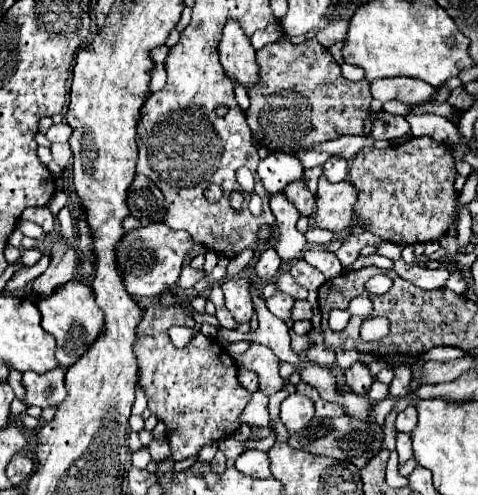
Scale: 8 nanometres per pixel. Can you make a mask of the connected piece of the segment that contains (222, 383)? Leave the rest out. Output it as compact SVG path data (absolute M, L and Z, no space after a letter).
M151 304L137 326L141 340L135 346L139 360L139 386L143 388L149 410L167 426L167 442L175 460L197 456L199 448L215 442L215 434L233 434L243 426L241 414L251 400L251 392L237 380L235 360L219 346L217 340L193 334L185 348L175 348L169 338L171 326L193 328L195 320L179 306Z

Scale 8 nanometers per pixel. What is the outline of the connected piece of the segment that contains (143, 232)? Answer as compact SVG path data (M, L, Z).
M163 222L129 230L117 244L117 262L125 278L125 288L131 296L161 296L169 290L183 270L185 258L193 248L193 238L185 230L173 230Z

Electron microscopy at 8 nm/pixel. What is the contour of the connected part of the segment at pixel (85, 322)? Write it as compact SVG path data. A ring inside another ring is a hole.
M73 278L67 284L59 286L57 290L53 290L53 294L49 294L47 298L29 290L23 300L29 300L33 304L37 304L41 318L47 322L47 332L51 332L57 340L57 360L61 366L71 366L73 362L79 360L79 356L91 346L91 342L99 336L101 326L103 326L103 312L101 308L95 304L95 296L89 284L85 284L85 280L81 278Z

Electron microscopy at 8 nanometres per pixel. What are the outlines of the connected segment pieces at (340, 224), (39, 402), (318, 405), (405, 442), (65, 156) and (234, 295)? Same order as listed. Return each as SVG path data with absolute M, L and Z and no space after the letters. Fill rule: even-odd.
M321 176L315 198L315 222L319 228L331 230L333 234L343 234L355 224L353 204L357 200L357 190L351 182L331 184Z
M55 368L55 370L45 372L45 374L25 372L21 378L21 386L25 388L23 404L39 406L39 408L59 406L67 398L63 378L65 378L63 368Z
M317 400L317 402L315 402L315 416L317 416L317 418L340 417L345 416L345 410L341 410L341 406L333 406L333 402Z
M395 432L397 434L397 454L399 460L409 460L413 456L411 452L411 436L405 432Z
M65 142L65 144L53 144L51 146L51 152L53 152L53 160L61 166L61 170L67 168L69 160L73 158L73 152L71 152L71 146Z
M235 276L229 278L221 284L225 292L225 306L233 314L233 318L239 324L247 324L253 318L253 306L251 306L251 296L249 296L249 282L247 278Z

